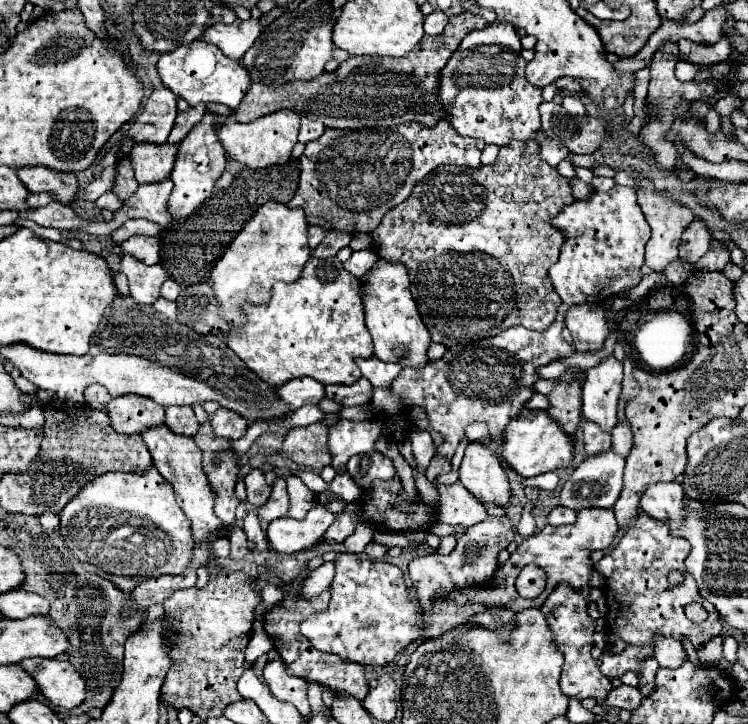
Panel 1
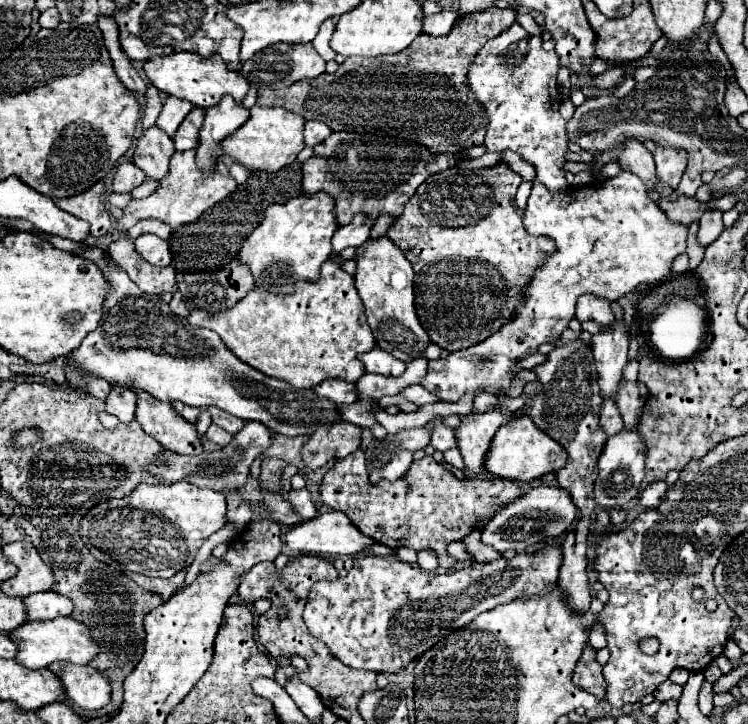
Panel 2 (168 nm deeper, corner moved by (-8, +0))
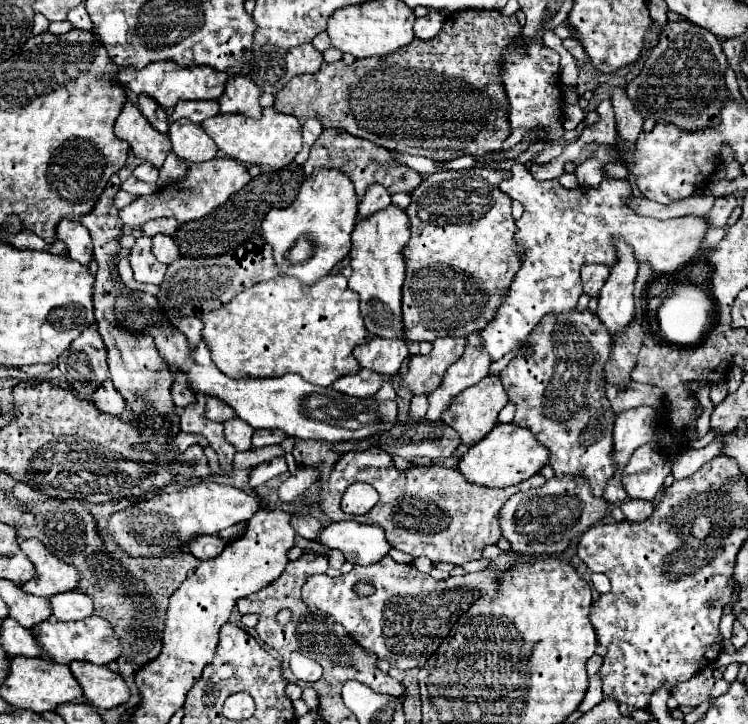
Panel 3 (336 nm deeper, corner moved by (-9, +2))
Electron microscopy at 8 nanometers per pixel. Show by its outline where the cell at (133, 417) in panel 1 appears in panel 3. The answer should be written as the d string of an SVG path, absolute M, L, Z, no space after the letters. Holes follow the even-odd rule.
M106 380L96 392L92 402L98 406L98 410L106 412L106 414L122 414L126 410L126 400L122 398L122 394L114 388L114 384L110 380Z

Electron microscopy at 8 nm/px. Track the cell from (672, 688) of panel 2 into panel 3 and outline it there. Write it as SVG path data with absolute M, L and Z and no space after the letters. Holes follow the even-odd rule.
M706 666L706 670L690 678L690 682L678 682L672 690L672 696L678 700L682 708L696 708L710 696L716 698L720 694L726 694L728 688L730 688L730 682L714 680L712 666Z

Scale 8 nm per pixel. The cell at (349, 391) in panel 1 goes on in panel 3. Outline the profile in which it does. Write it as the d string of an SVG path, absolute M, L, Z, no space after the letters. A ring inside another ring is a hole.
M436 338L432 346L434 348L428 356L422 356L422 358L414 358L414 354L410 356L408 372L396 374L390 380L394 390L406 388L416 396L434 392L440 386L446 368L464 354L466 340L464 338Z

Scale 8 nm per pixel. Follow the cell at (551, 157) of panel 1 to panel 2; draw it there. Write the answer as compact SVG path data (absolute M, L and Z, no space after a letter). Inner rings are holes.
M517 22L507 30L507 32L503 32L503 34L499 34L495 40L489 40L485 46L483 46L483 50L475 56L475 62L473 62L473 66L471 66L471 70L469 70L469 86L471 86L471 90L473 90L473 94L479 98L479 102L485 106L485 112L487 112L487 118L489 118L489 126L487 126L487 136L485 136L485 148L489 150L489 152L501 152L501 150L513 150L513 152L517 152L517 154L521 154L527 162L531 162L535 168L537 168L537 176L539 176L539 180L551 190L551 192L563 192L563 190L567 190L567 182L565 182L565 172L561 170L561 166L563 166L563 162L565 162L565 158L563 158L563 154L567 152L567 122L561 118L561 114L559 114L559 106L561 106L561 102L563 102L563 98L561 98L561 92L559 92L559 86L557 86L557 72L559 72L559 60L557 60L557 54L555 52L547 52L547 50L543 50L543 40L541 40L541 34L537 34L537 36L531 36L525 28L521 28Z

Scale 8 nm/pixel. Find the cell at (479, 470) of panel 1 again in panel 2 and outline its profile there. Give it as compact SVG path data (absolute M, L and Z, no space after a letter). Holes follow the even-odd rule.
M491 408L487 412L471 412L469 416L461 418L461 424L455 428L457 448L461 450L463 462L467 470L479 474L483 472L483 458L489 450L489 444L499 430L511 418L513 412L505 408Z

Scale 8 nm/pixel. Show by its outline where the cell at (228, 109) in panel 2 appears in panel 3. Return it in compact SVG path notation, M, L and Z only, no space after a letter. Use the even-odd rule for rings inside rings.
M232 76L230 86L226 86L220 104L220 114L242 114L258 120L262 116L262 106L258 104L258 96L262 92L254 82L246 76Z

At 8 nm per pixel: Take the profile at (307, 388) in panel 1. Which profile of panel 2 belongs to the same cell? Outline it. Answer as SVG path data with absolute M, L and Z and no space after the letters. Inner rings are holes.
M325 380L313 388L319 396L327 396L333 404L353 404L359 400L357 384L347 380Z

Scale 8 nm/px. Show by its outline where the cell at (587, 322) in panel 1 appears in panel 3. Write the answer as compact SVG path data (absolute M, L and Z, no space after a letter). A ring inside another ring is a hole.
M590 264L582 268L582 286L584 286L584 294L588 294L590 298L598 298L602 286L606 284L610 270L606 266L600 264Z

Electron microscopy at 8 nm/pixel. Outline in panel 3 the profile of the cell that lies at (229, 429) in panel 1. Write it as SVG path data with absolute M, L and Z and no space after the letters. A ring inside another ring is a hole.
M206 398L206 418L214 422L226 422L234 418L234 410L230 410L230 406L224 402L218 402L218 398Z

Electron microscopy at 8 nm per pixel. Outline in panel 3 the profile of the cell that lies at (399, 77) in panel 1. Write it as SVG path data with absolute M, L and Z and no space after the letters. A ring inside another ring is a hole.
M460 10L458 14L446 16L444 28L438 32L438 36L434 36L430 40L414 38L414 42L410 46L404 46L402 50L396 50L394 54L388 54L388 56L382 56L382 58L362 58L362 60L356 60L350 66L340 60L340 62L334 62L334 64L322 64L322 70L318 74L294 76L288 82L288 90L284 88L276 94L274 108L280 110L280 112L286 112L286 114L294 114L300 120L300 124L304 124L310 118L318 118L324 128L338 128L338 130L344 130L352 136L366 138L366 140L370 140L378 146L384 146L384 148L390 148L390 150L396 150L396 152L424 156L424 158L440 160L440 162L442 160L454 160L454 158L460 158L464 154L472 154L474 158L482 158L486 152L500 150L502 142L506 138L506 94L502 94L502 82L498 78L498 60L502 56L504 46L520 32L520 28L522 26L520 26L516 16L502 16L498 10Z

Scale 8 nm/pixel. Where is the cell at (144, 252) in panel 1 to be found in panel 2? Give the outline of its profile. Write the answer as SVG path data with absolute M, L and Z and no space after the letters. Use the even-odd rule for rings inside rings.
M143 234L135 240L137 252L153 266L169 266L171 264L171 250L167 240L161 240L153 234Z

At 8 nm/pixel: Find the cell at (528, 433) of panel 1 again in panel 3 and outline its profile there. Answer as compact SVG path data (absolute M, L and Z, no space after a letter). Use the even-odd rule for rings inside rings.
M510 422L510 424L496 424L494 430L486 438L482 438L482 442L468 448L468 452L458 462L458 470L466 476L468 482L474 482L478 486L506 488L538 474L546 466L548 458L550 454L546 446L542 446L530 430L514 426L514 422Z

